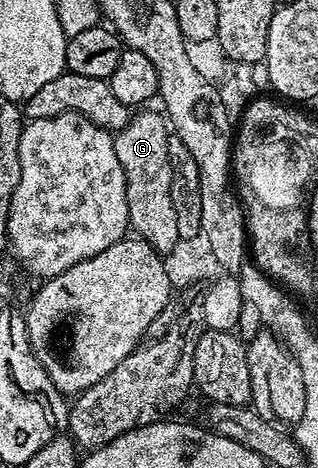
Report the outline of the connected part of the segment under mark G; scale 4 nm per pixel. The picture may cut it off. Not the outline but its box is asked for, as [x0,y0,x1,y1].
[114,109,181,253]

